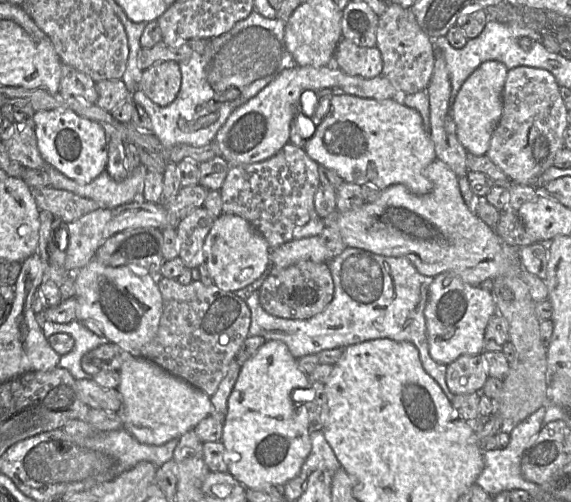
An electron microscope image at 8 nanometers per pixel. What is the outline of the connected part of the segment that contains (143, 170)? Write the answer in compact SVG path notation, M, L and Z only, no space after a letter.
M46 163L42 169L49 175L51 187L92 199L102 209L112 209L127 203L145 201L144 181L148 169L142 163L123 181L114 180L105 170L88 184L80 184L68 178L49 163Z

